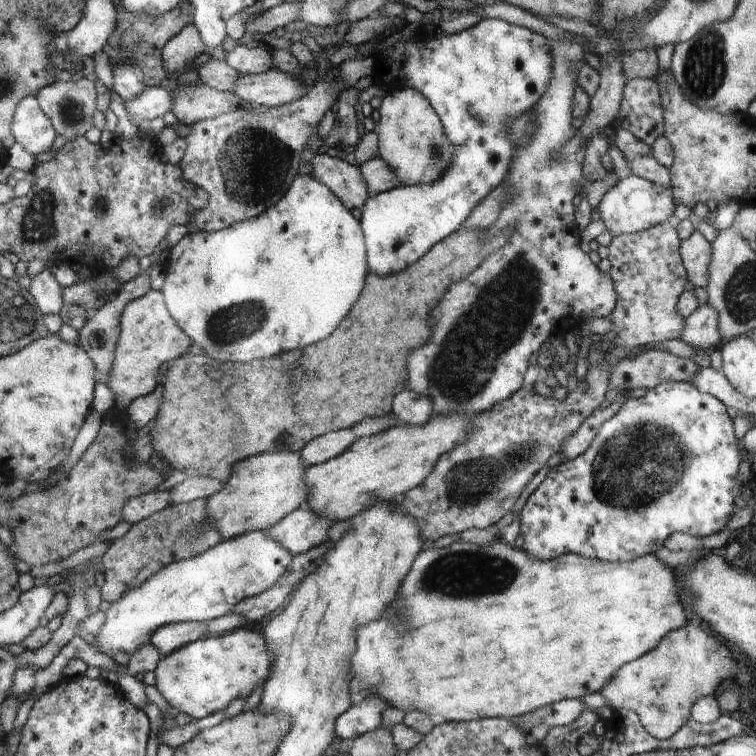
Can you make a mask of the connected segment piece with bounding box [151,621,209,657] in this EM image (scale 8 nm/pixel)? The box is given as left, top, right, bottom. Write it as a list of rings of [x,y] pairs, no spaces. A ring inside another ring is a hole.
[[[208,621],[168,624],[152,634],[151,643],[163,657],[170,652],[174,652],[177,648],[208,636],[206,632],[208,624]]]

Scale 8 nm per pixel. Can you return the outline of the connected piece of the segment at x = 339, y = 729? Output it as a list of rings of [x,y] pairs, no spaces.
[[[368,698],[368,702],[351,706],[339,720],[335,722],[336,735],[340,738],[362,737],[368,731],[380,726],[380,704]]]

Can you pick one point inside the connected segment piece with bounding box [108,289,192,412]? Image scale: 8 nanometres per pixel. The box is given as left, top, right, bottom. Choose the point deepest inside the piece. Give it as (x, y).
(149, 335)

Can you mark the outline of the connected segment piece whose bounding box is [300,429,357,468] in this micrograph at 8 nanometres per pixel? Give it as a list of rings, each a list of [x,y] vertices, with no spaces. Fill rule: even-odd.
[[[352,429],[326,432],[300,449],[300,454],[307,460],[310,468],[312,465],[325,463],[327,460],[342,454],[344,450],[356,442],[356,439]]]

